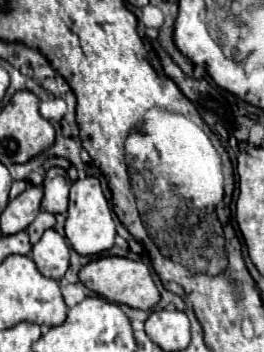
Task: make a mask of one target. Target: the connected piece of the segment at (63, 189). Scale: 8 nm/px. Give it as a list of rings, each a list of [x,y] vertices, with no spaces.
[[[50,168],[44,178],[44,200],[42,208],[52,212],[52,214],[62,214],[68,208],[68,192],[70,192],[70,182],[68,174],[64,168]]]

